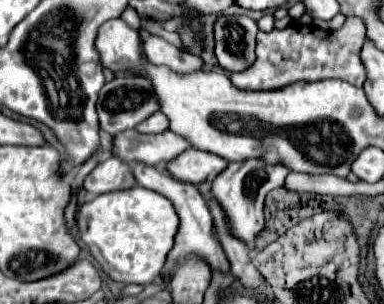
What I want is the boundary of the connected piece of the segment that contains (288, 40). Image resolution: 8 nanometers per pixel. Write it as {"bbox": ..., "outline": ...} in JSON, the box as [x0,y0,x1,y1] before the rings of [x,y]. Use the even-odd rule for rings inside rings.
{"bbox":[232,17,366,91],"outline":[[[348,17],[338,31],[324,31],[310,25],[292,23],[286,29],[258,33],[256,63],[250,71],[232,75],[232,83],[238,89],[248,91],[274,91],[296,81],[320,81],[320,79],[352,79],[354,87],[362,87],[366,81],[366,69],[360,61],[360,51],[366,41],[366,29],[360,19]]]}

